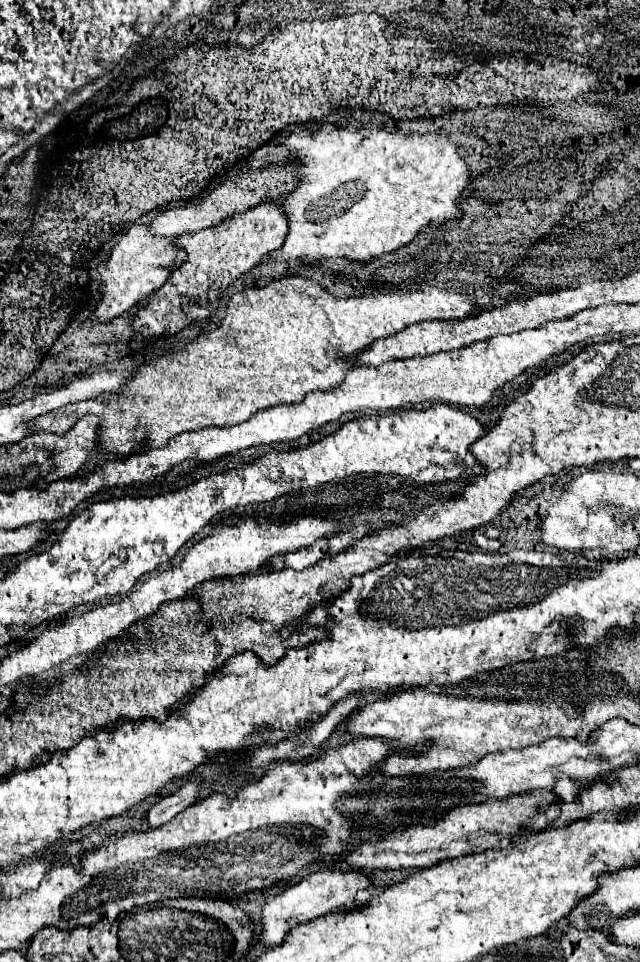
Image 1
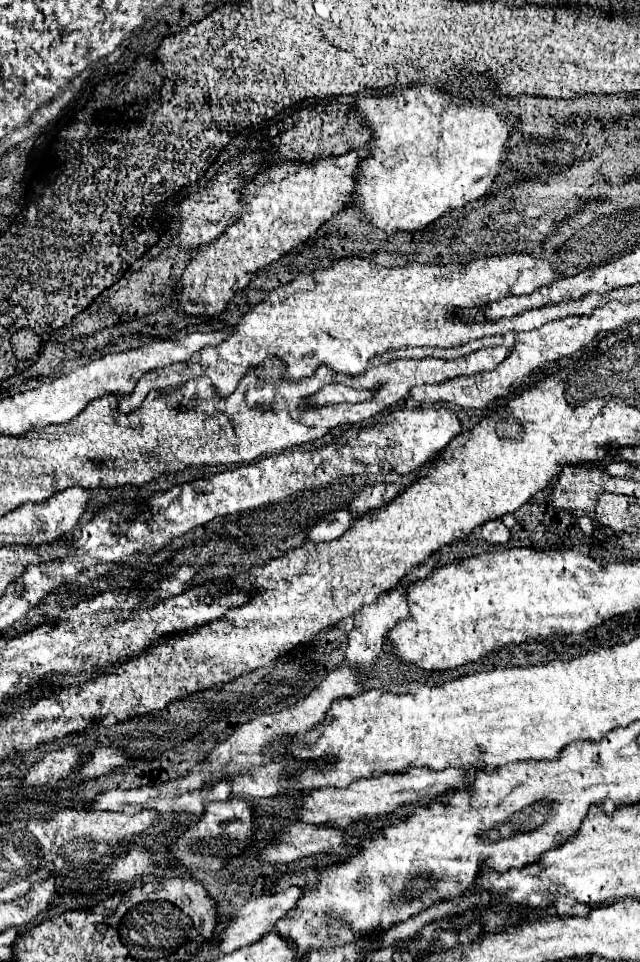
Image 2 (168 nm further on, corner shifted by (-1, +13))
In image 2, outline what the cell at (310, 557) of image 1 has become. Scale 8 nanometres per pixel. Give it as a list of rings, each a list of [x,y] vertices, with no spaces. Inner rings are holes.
[[[342,509],[334,513],[330,519],[324,519],[318,525],[314,525],[308,533],[308,541],[320,543],[320,541],[338,539],[352,525],[352,521],[354,521],[354,513],[350,513],[348,509]]]

